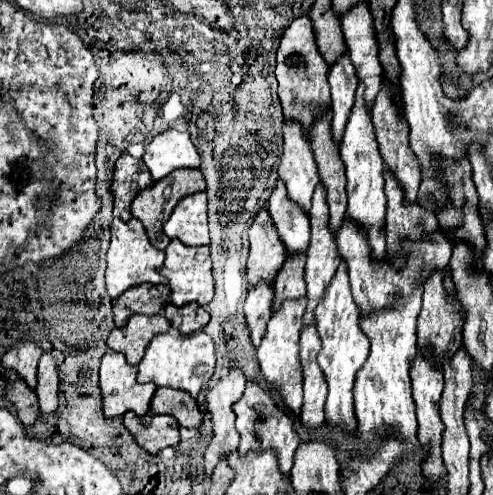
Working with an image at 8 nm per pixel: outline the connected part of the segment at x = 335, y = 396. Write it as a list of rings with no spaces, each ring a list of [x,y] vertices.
[[[342,261],[332,283],[328,285],[326,297],[316,309],[316,327],[320,333],[322,349],[318,353],[318,365],[326,377],[328,383],[328,399],[326,399],[326,423],[332,429],[342,429],[350,435],[356,431],[356,417],[354,417],[354,403],[352,403],[352,389],[356,381],[356,373],[362,369],[362,365],[368,359],[368,349],[370,341],[364,335],[364,331],[358,325],[358,307],[352,299],[350,293],[350,283],[348,283],[348,269],[346,263]]]

